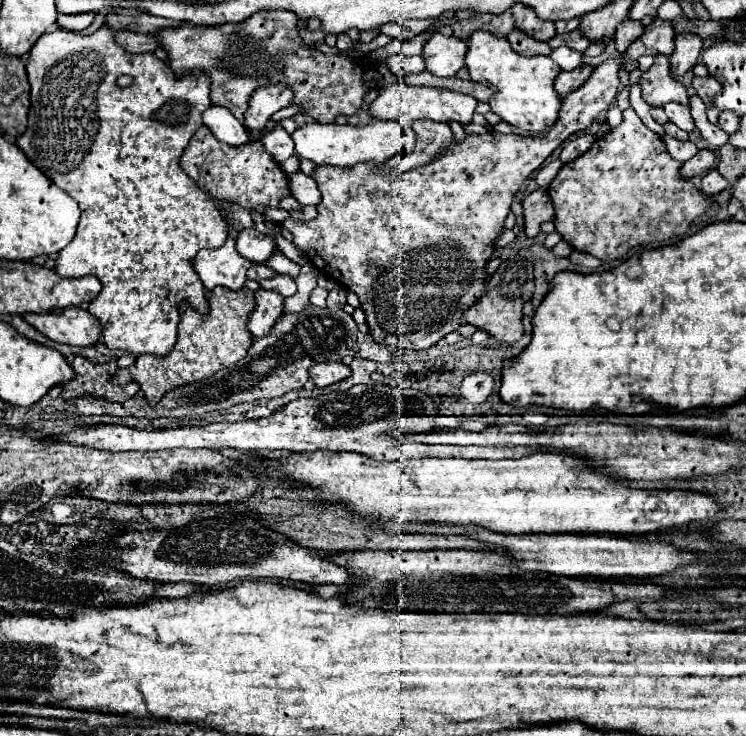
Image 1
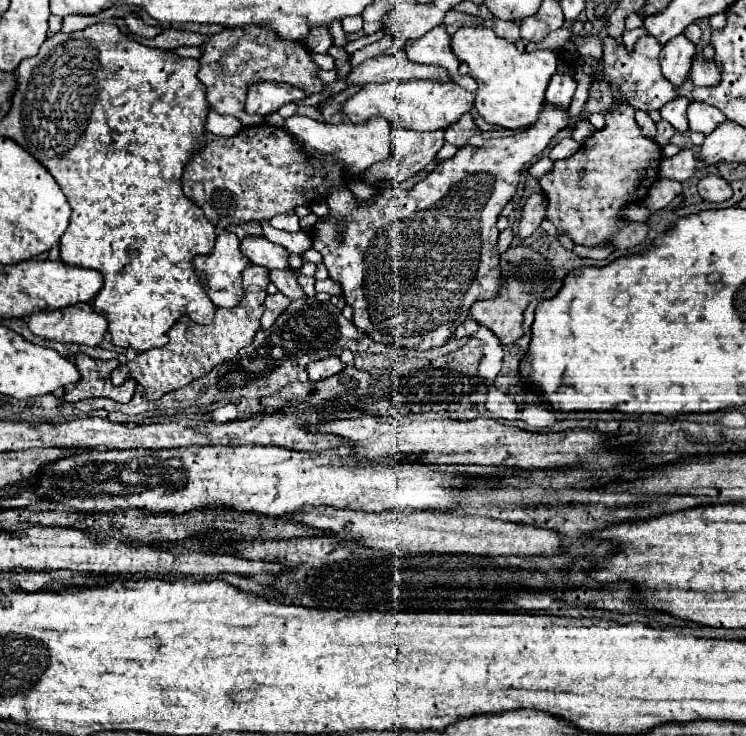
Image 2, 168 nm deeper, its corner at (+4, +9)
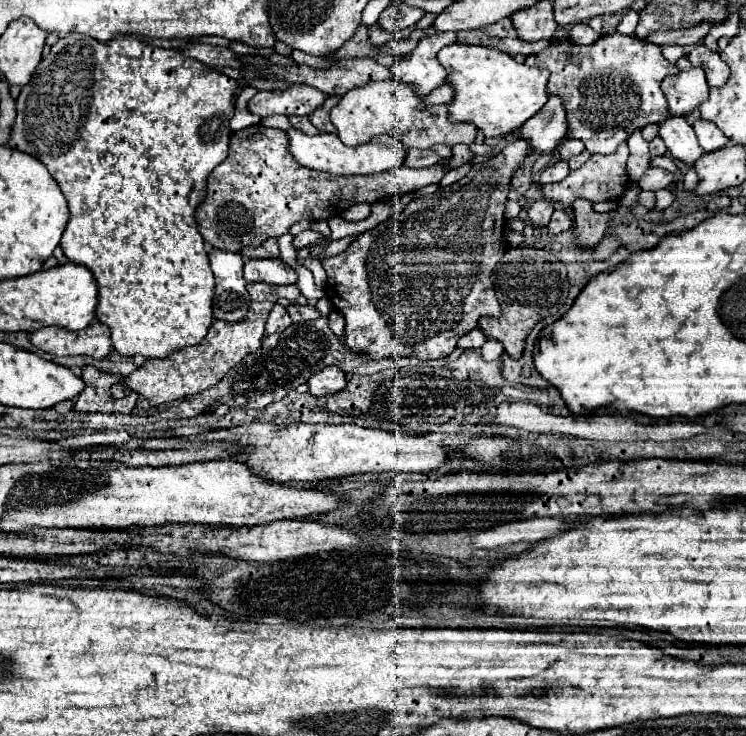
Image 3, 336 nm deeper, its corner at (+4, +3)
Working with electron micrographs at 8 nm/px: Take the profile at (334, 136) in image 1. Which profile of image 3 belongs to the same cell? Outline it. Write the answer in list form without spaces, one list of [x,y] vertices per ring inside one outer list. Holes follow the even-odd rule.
[[[295,128],[287,132],[289,138],[289,152],[295,156],[295,160],[311,170],[329,172],[335,176],[365,176],[365,174],[377,174],[395,166],[401,166],[405,162],[405,146],[399,140],[393,140],[391,136],[377,136],[373,142],[363,146],[345,146],[337,134],[317,134],[307,136]]]

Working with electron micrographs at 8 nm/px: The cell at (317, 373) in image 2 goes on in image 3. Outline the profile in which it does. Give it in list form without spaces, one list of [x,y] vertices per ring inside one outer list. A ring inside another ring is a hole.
[[[337,366],[323,368],[321,372],[313,374],[307,384],[309,384],[309,392],[311,392],[313,396],[335,394],[335,392],[341,392],[341,390],[347,386],[345,374],[343,374]]]

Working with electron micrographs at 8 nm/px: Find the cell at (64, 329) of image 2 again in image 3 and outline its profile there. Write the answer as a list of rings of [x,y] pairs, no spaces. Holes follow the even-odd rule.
[[[93,324],[85,330],[69,332],[63,328],[41,328],[31,334],[33,346],[55,356],[91,356],[103,360],[111,352],[109,328],[105,324]]]

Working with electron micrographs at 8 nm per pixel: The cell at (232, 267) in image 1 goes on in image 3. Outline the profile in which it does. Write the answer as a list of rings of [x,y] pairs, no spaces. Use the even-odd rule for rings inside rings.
[[[215,248],[209,254],[209,262],[215,276],[213,316],[227,322],[243,320],[251,304],[243,278],[243,256]]]

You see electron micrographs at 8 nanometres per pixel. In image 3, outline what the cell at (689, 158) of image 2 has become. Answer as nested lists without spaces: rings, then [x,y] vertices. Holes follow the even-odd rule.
[[[647,168],[647,172],[639,178],[639,186],[641,186],[641,190],[653,190],[653,192],[657,192],[657,190],[663,190],[663,188],[667,188],[669,184],[673,182],[673,174],[671,172],[667,172],[667,170],[663,170],[663,168]]]

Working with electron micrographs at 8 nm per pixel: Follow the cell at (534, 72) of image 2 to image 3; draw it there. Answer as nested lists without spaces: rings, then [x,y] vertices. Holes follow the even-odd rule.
[[[453,44],[437,52],[437,60],[447,70],[447,82],[455,96],[447,108],[451,122],[473,122],[487,138],[519,130],[533,114],[537,114],[549,94],[549,72],[515,62],[509,54],[485,46]]]

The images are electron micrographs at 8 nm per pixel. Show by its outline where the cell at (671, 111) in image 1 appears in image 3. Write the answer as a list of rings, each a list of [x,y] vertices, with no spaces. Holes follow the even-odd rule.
[[[683,116],[677,118],[667,118],[665,122],[659,124],[659,136],[663,138],[667,150],[671,156],[687,166],[693,166],[697,158],[701,158],[703,148],[697,144],[693,128],[687,124]]]

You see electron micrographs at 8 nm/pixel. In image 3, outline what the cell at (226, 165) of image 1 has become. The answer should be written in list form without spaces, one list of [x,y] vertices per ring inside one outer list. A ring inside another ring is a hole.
[[[263,124],[249,126],[232,132],[227,158],[213,168],[207,180],[207,198],[197,208],[197,228],[205,242],[225,252],[241,252],[245,246],[257,248],[267,238],[279,238],[289,232],[295,222],[327,220],[359,202],[373,204],[373,200],[385,196],[409,194],[429,184],[439,184],[447,170],[459,168],[473,158],[475,154],[467,144],[457,144],[447,166],[437,164],[425,170],[399,166],[371,176],[333,176],[297,164],[287,150],[285,132]]]

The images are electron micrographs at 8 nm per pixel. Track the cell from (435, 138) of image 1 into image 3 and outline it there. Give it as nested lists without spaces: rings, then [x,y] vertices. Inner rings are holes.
[[[437,144],[435,148],[429,148],[429,150],[411,148],[411,150],[407,150],[405,166],[409,166],[409,168],[429,168],[429,166],[435,166],[435,164],[443,162],[449,156],[451,156],[451,148],[447,148],[445,144]]]

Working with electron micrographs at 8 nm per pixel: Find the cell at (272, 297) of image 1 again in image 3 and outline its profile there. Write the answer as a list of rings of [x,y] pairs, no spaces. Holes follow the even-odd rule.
[[[275,304],[269,318],[267,318],[267,326],[265,326],[265,332],[267,334],[277,334],[281,330],[285,330],[287,326],[291,324],[291,318],[287,314],[287,310],[281,306],[281,304]]]

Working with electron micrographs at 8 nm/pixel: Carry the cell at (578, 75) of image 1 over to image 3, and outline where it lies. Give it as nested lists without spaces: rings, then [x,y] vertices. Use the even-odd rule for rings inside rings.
[[[549,96],[545,108],[533,116],[533,120],[527,120],[521,130],[519,138],[529,142],[531,152],[551,152],[559,140],[563,140],[567,132],[567,120],[565,110],[559,96]]]

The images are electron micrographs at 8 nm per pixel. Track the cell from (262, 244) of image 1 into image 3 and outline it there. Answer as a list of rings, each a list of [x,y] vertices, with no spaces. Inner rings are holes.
[[[247,260],[245,262],[245,280],[247,282],[265,282],[273,286],[295,284],[297,274],[283,260]]]

